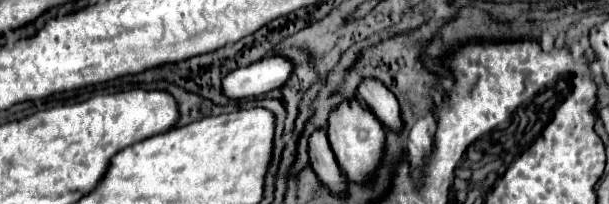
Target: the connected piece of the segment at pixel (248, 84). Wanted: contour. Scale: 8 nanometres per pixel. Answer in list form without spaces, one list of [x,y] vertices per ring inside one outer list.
[[[267,55],[249,67],[235,69],[223,79],[223,91],[227,97],[243,99],[255,97],[283,87],[295,71],[295,63],[285,55]]]

